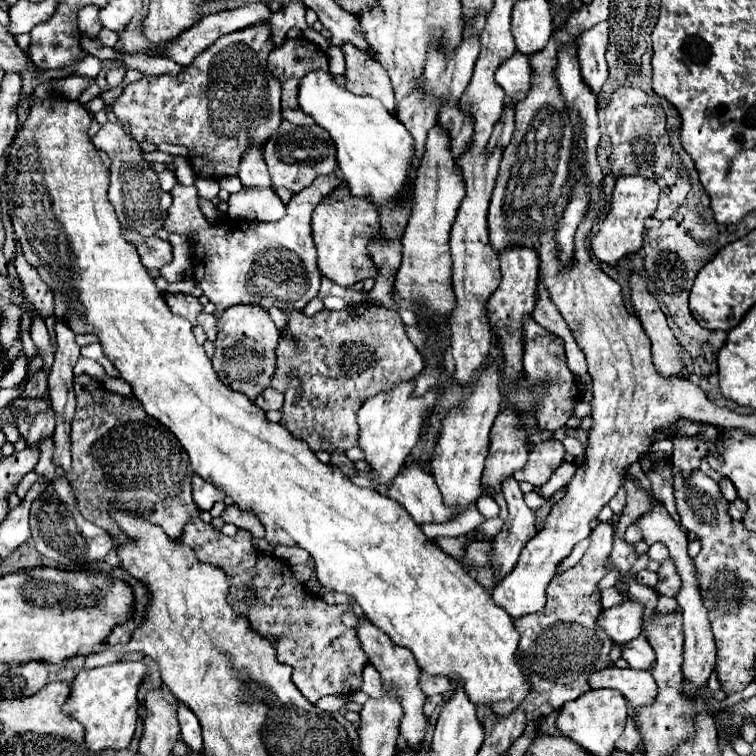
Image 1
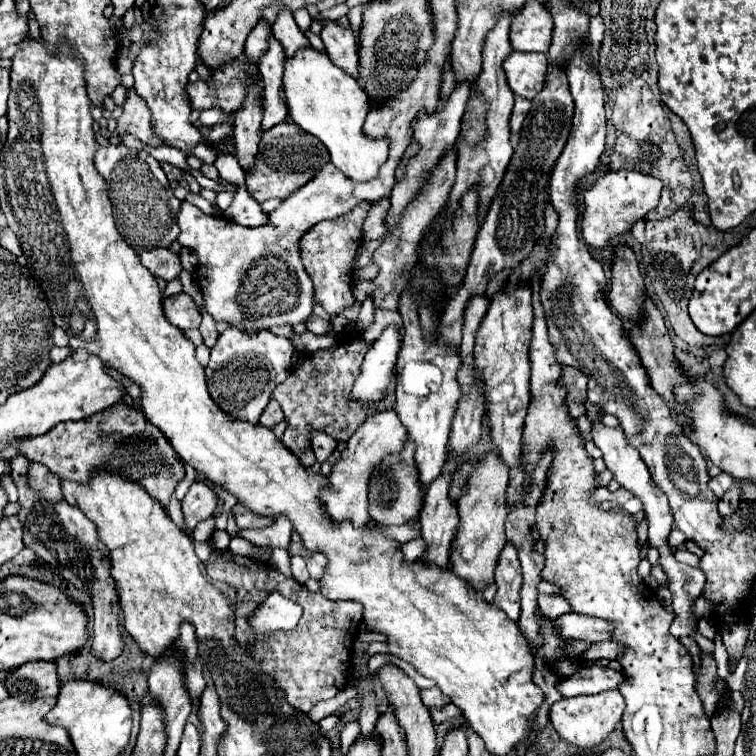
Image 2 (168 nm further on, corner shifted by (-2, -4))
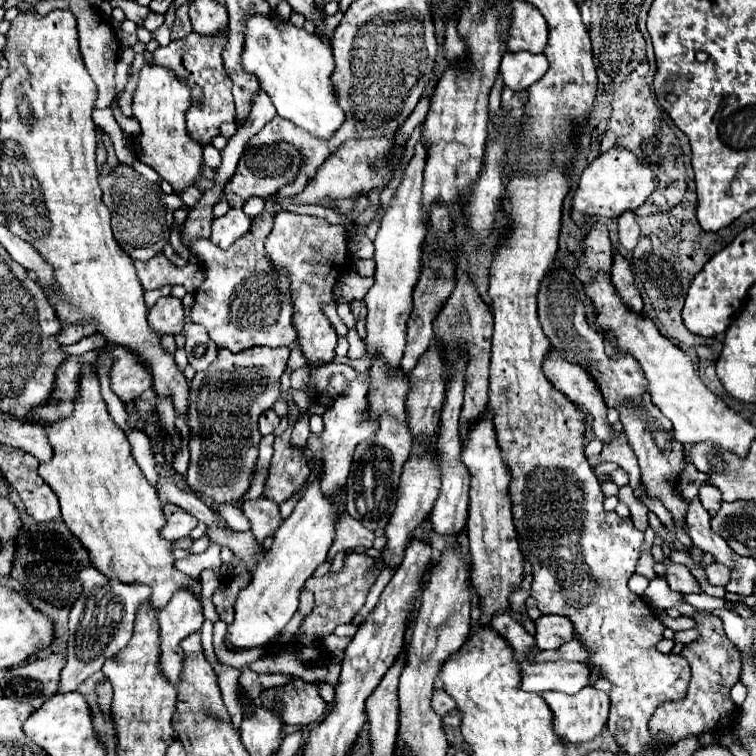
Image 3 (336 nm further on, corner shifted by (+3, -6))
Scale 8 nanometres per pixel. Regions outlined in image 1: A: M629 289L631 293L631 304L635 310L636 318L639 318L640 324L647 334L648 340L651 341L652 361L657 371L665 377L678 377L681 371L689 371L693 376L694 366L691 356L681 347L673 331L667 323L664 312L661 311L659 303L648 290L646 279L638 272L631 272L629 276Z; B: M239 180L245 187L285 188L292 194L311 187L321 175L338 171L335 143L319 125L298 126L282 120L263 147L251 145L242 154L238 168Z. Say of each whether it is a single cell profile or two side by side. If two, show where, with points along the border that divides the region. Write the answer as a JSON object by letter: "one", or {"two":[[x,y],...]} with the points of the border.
{"A":"one","B":{"two":[[262,147],[266,167],[271,186]]}}

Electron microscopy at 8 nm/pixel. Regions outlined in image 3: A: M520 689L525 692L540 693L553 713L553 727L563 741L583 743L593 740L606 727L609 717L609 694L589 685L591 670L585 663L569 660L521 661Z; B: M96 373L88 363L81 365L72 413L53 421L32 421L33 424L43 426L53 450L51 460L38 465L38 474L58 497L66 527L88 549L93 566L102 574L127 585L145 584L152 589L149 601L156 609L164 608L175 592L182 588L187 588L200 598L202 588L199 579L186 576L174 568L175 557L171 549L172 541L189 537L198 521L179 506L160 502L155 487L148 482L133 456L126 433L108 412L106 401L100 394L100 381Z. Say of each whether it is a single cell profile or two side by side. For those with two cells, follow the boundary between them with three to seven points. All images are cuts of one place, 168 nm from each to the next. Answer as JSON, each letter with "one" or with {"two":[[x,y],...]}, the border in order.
{"A":{"two":[[588,685],[570,694],[556,689],[540,693]]},"B":{"two":[[163,504],[161,510],[164,522],[159,529],[159,534],[171,541]]}}

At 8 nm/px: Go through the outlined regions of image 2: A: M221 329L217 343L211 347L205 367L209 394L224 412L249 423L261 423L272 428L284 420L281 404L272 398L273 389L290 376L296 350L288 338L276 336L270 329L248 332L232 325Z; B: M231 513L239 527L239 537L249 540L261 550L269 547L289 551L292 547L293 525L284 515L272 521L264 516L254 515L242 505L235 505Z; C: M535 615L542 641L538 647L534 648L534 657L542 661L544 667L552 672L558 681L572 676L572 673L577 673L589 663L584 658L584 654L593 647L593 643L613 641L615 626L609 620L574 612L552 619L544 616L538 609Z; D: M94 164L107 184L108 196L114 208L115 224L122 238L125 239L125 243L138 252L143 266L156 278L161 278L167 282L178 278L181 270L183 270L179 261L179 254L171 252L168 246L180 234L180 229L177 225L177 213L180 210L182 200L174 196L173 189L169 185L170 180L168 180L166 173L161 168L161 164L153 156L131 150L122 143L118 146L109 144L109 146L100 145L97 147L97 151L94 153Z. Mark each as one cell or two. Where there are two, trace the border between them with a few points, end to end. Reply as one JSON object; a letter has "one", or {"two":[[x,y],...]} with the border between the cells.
{"A":{"two":[[272,398],[258,417],[259,422]]},"B":{"two":[[274,521],[267,527],[239,529]]},"C":{"two":[[555,619],[556,628],[565,638],[587,639],[592,643]]},"D":{"two":[[167,247],[142,248],[138,252]]}}

